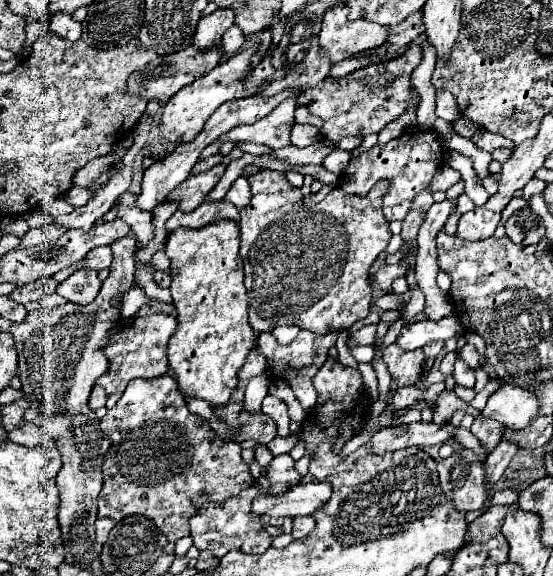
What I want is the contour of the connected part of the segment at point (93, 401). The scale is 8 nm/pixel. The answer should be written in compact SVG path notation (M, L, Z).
M96 385L94 389L92 389L92 395L90 395L90 409L92 411L96 411L96 409L100 409L100 407L104 407L104 403L106 403L106 391L102 391L102 387L100 385Z

